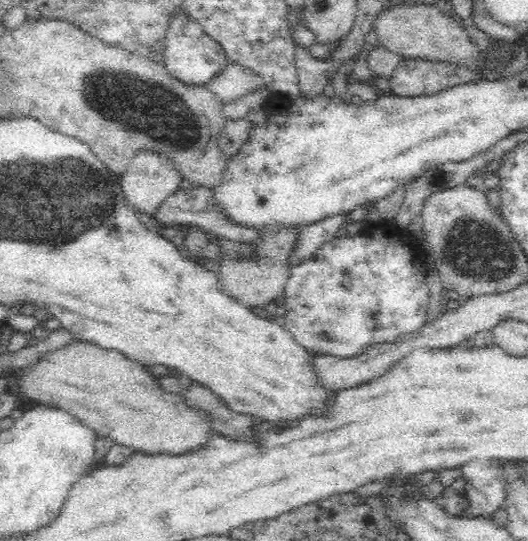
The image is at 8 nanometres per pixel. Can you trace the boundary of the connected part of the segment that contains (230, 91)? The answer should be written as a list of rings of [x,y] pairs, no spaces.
[[[233,63],[227,69],[225,69],[219,77],[215,78],[215,80],[213,80],[213,82],[207,86],[207,88],[211,89],[215,94],[218,94],[222,102],[233,102],[234,100],[241,98],[241,96],[245,96],[245,94],[251,94],[251,92],[261,92],[261,90],[265,90],[265,88],[272,90],[271,88],[268,88],[268,84],[266,84],[263,76],[260,76],[252,69],[241,66],[237,63]]]

